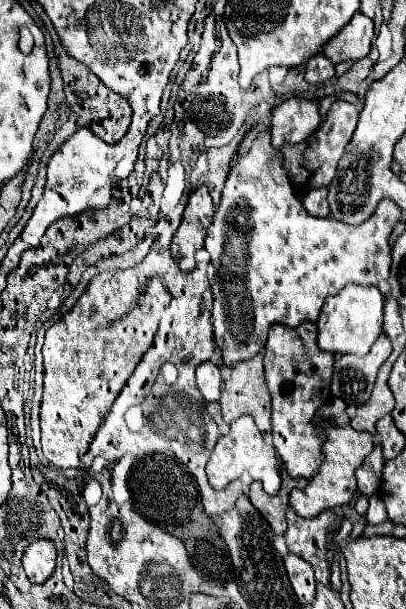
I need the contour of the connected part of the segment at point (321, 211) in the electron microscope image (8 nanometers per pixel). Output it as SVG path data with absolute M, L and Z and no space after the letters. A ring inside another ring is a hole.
M311 188L305 198L303 198L303 206L307 208L307 212L313 212L313 216L329 216L329 202L327 202L327 188Z

